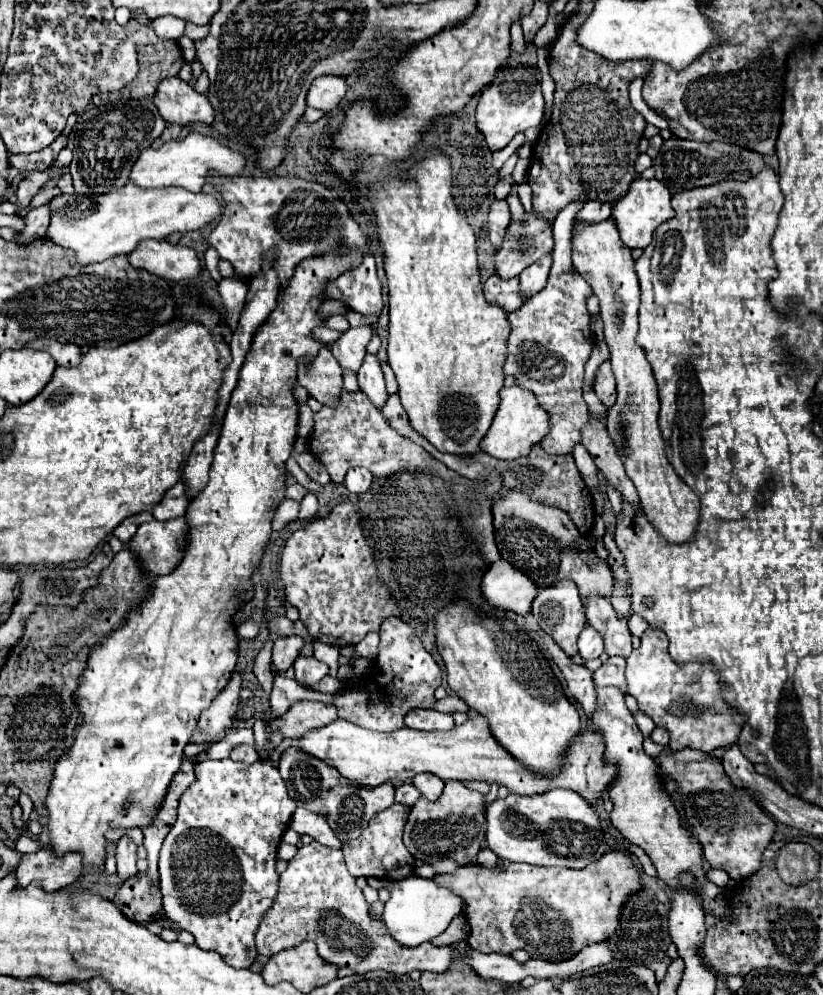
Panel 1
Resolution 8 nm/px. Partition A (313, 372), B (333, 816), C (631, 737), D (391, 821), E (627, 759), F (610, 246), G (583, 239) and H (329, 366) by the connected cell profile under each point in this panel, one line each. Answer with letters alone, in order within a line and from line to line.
A H
B
C E
D
F G

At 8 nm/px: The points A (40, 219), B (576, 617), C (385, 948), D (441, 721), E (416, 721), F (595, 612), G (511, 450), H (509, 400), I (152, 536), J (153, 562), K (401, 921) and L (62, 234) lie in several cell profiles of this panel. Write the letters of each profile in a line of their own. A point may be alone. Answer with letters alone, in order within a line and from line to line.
A
B
C
D E
F
G H
I J
K
L

